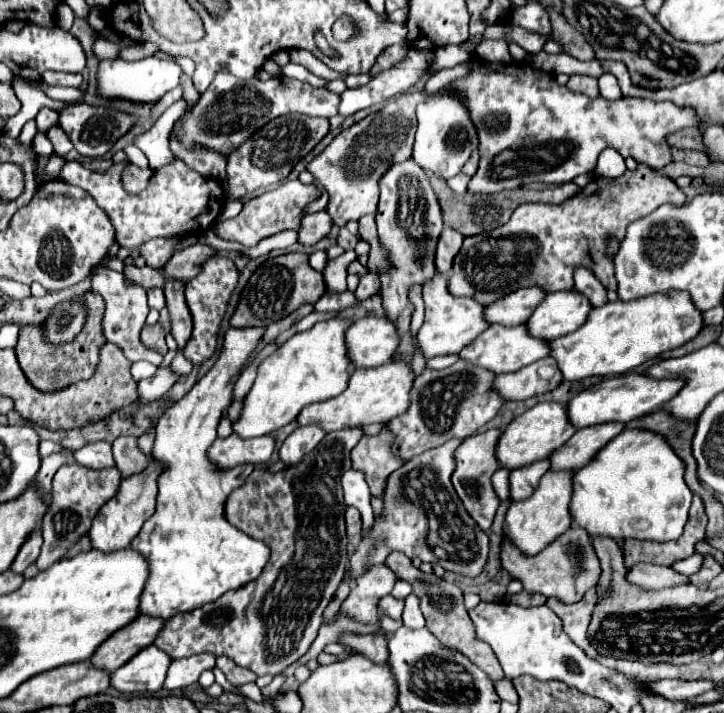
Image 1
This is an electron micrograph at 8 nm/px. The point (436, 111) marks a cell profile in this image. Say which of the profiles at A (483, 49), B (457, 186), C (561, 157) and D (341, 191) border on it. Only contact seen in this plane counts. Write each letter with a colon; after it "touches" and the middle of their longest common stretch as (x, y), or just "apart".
A: apart
B: touches (454, 175)
C: touches (469, 112)
D: touches (416, 125)

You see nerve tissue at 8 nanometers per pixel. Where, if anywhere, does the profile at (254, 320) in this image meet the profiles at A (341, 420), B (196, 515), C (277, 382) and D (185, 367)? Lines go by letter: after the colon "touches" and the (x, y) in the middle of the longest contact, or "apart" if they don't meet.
A: apart
B: touches (248, 326)
C: apart
D: apart

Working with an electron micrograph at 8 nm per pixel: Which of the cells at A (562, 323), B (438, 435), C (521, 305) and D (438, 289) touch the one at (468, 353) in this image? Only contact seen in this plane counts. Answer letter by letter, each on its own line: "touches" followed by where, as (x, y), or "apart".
A: touches (535, 336)
B: touches (478, 364)
C: touches (506, 325)
D: touches (473, 340)

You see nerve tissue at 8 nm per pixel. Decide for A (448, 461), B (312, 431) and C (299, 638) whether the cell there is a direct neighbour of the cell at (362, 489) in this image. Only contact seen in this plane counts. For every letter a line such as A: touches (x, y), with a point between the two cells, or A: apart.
A: touches (372, 528)
B: apart
C: touches (342, 486)

